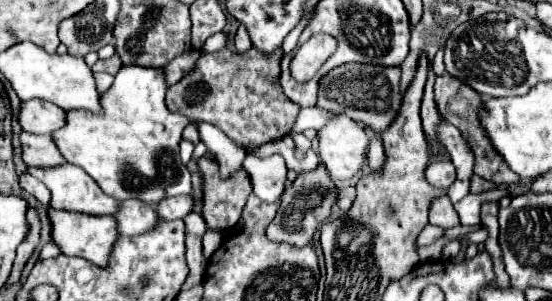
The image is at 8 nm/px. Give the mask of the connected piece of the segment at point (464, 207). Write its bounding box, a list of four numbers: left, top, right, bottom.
[455,189,499,227]

